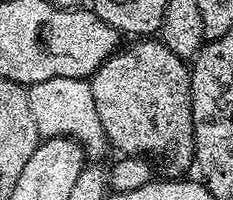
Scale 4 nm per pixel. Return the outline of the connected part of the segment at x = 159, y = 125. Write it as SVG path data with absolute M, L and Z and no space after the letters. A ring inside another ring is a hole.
M144 37L139 41L132 41L128 48L117 50L104 62L104 64L95 71L91 77L92 92L94 93L94 109L98 113L98 121L102 121L102 129L104 136L108 138L109 144L113 148L117 147L120 153L125 156L143 156L149 161L160 159L160 167L164 170L163 174L170 179L179 179L189 174L188 170L193 170L194 160L196 158L196 142L194 141L194 121L192 120L192 72L189 64L185 60L179 59L174 53L170 53L170 49L166 49L166 45L161 43L159 38Z

